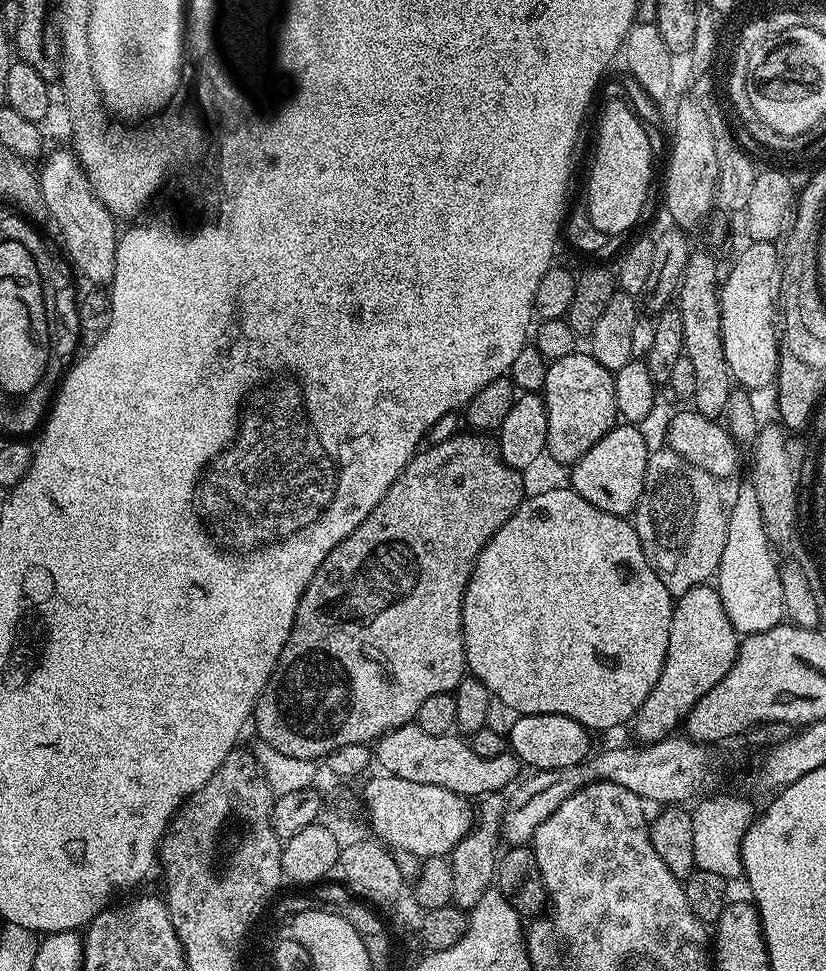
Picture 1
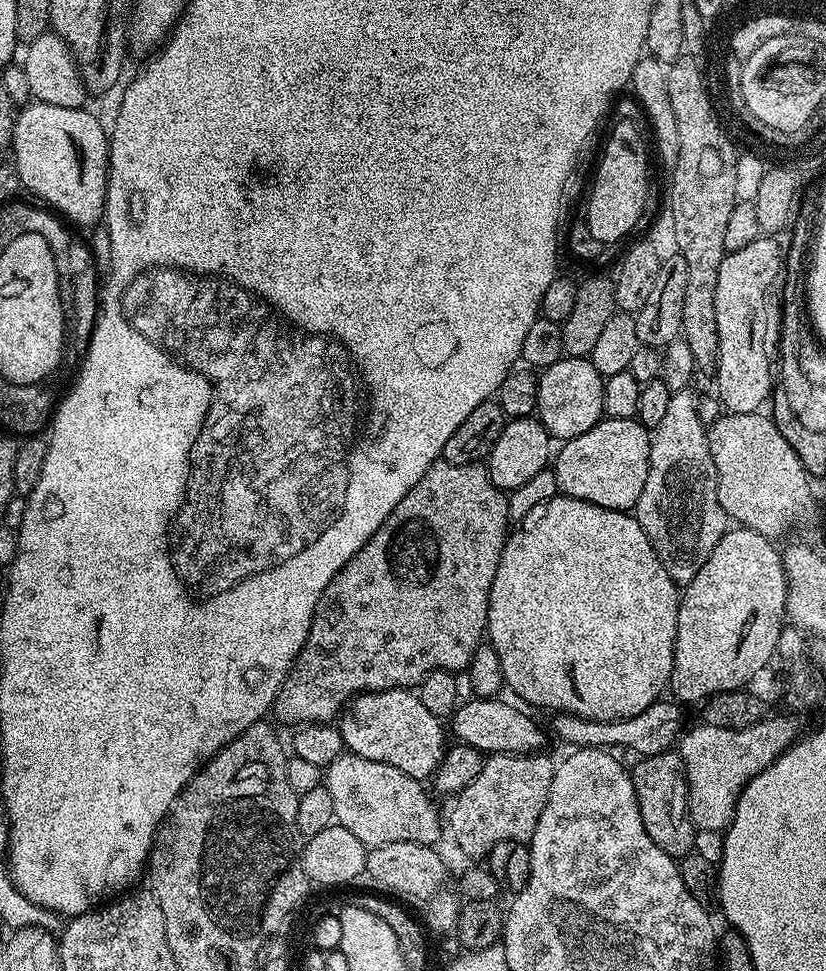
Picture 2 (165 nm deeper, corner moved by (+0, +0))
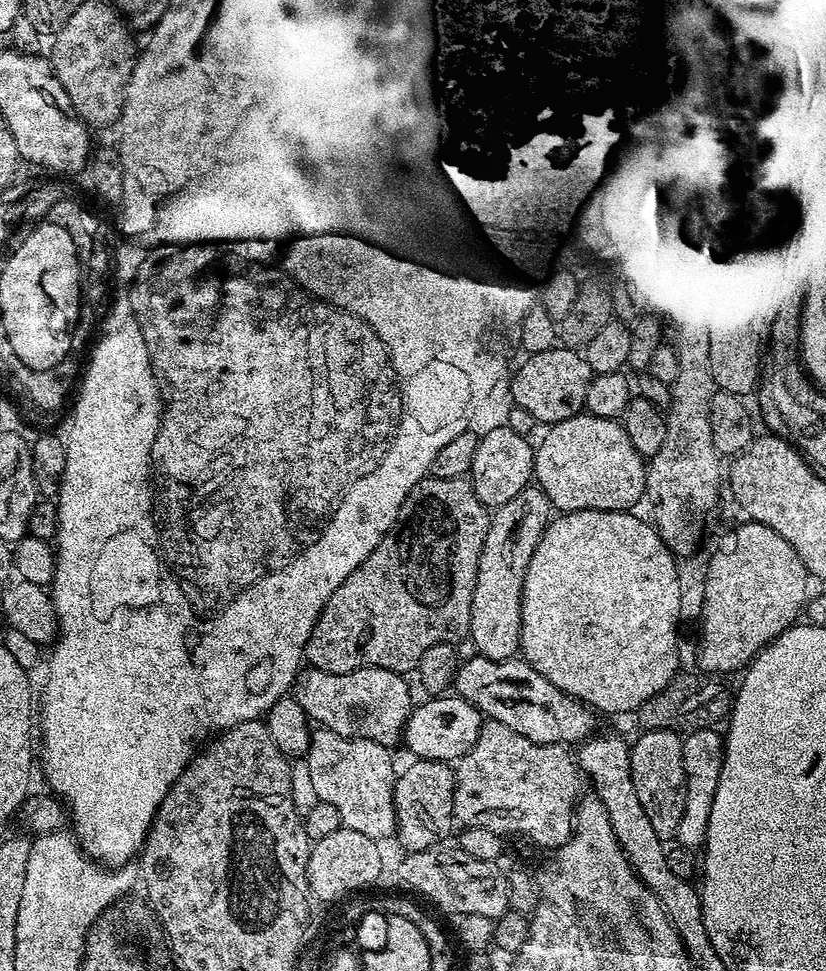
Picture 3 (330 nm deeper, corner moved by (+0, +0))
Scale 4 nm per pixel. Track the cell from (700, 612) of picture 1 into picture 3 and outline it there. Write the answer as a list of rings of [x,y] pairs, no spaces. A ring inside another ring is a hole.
[[[743,522],[737,526],[733,532],[728,532],[720,540],[720,545],[716,548],[716,553],[712,556],[712,561],[708,564],[708,581],[704,584],[704,609],[701,610],[700,616],[700,664],[705,673],[720,674],[716,672],[736,672],[747,669],[748,665],[758,655],[766,645],[774,638],[778,638],[793,624],[801,619],[802,613],[806,608],[806,601],[809,599],[808,595],[808,576],[810,580],[810,570],[806,565],[805,557],[799,556],[795,552],[795,547],[786,542],[781,534],[776,534],[770,526],[753,523]]]

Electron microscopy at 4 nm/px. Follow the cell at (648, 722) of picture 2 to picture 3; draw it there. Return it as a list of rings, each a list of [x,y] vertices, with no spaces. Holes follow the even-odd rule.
[[[472,654],[456,672],[454,692],[474,705],[481,717],[502,722],[502,726],[510,726],[510,730],[518,730],[518,734],[530,738],[530,742],[579,746],[597,731],[598,716],[593,709],[558,690],[554,682],[546,682],[546,678],[523,658],[491,660]]]

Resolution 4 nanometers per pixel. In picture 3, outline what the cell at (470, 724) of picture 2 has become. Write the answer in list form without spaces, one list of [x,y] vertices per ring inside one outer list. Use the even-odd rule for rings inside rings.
[[[445,694],[425,699],[425,704],[417,703],[408,717],[408,725],[404,728],[403,743],[413,757],[422,760],[459,761],[478,742],[482,717],[480,711],[461,696]]]

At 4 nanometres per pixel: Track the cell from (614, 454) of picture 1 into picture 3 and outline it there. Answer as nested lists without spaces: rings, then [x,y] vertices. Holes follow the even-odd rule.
[[[581,414],[561,424],[553,424],[545,432],[548,433],[544,441],[540,445],[537,443],[534,448],[534,480],[557,513],[578,510],[626,512],[635,509],[640,499],[645,499],[648,474],[646,460],[638,454],[638,450],[634,450],[634,442],[630,442],[620,420]]]

